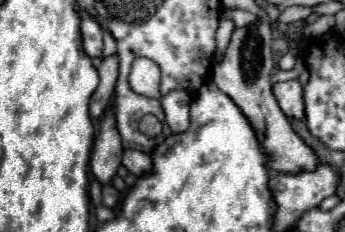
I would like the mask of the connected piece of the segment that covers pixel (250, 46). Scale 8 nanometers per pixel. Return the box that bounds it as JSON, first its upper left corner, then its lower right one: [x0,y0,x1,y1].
[211,19,321,173]

